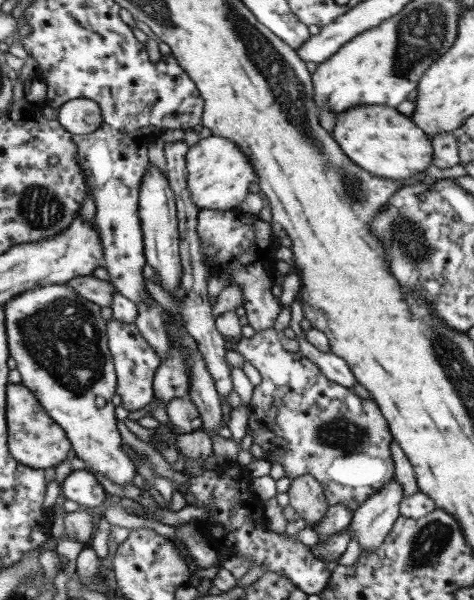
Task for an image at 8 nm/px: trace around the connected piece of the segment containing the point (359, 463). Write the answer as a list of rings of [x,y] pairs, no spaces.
[[[274,328],[258,331],[258,333],[256,333],[254,337],[250,337],[250,339],[248,339],[248,337],[240,337],[237,340],[236,349],[246,361],[260,371],[262,377],[261,383],[254,387],[252,399],[250,404],[247,405],[247,409],[249,418],[248,428],[252,431],[252,440],[254,443],[259,444],[264,451],[263,458],[277,460],[283,466],[285,476],[292,480],[296,479],[296,477],[308,475],[316,477],[326,490],[330,505],[346,504],[351,510],[358,508],[364,500],[368,499],[368,496],[375,495],[376,492],[380,491],[380,488],[384,487],[384,484],[391,481],[392,477],[395,475],[394,461],[390,453],[392,437],[386,419],[383,417],[382,411],[379,410],[379,407],[374,401],[360,399],[360,397],[352,393],[352,389],[347,386],[339,385],[336,381],[330,380],[330,378],[320,370],[320,366],[316,364],[315,361],[312,361],[311,358],[306,357],[301,351],[286,351],[278,338],[278,330]]]

